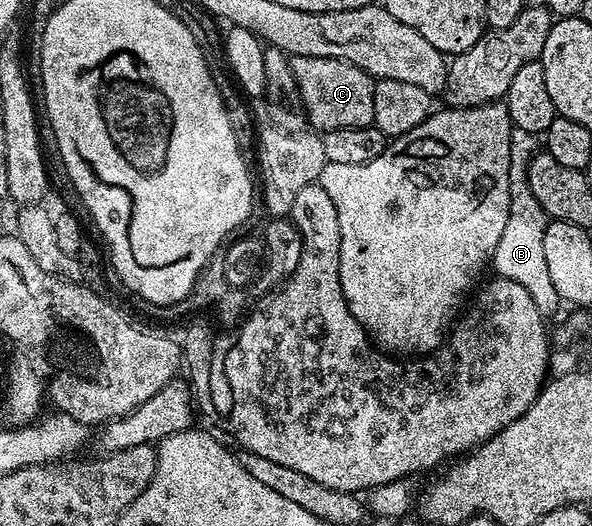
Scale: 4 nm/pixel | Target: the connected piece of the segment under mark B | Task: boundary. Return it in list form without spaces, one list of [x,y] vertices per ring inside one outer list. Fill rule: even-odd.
[[[514,128],[510,133],[510,169],[508,170],[508,194],[510,205],[508,206],[508,223],[504,225],[504,235],[496,245],[493,271],[497,275],[508,278],[512,282],[520,282],[532,302],[536,302],[536,310],[542,312],[543,317],[550,315],[560,307],[560,301],[556,294],[556,286],[552,286],[552,277],[548,274],[548,262],[544,259],[544,230],[548,223],[548,217],[543,206],[536,200],[529,186],[529,164],[540,148],[539,137],[531,132],[525,132]]]

